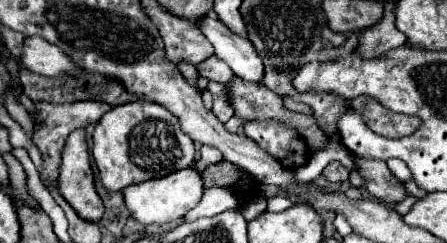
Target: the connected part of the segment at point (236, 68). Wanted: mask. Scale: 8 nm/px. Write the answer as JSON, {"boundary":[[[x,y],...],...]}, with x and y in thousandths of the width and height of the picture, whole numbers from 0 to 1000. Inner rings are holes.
{"boundary":[[[470,66],[447,74],[438,107],[479,189],[479,222],[501,247],[532,321],[555,337],[586,329],[591,272],[559,165],[537,165],[532,148],[519,148],[519,132],[510,132],[510,115],[492,99],[492,82],[479,82]]]}

